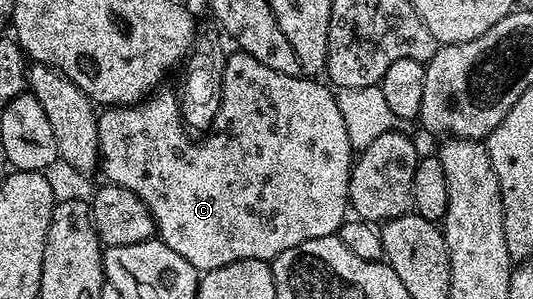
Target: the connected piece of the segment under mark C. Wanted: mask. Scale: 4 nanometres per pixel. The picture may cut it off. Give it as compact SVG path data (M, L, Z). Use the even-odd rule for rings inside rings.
M235 51L232 57L230 54L224 60L221 107L209 126L209 132L206 134L208 137L200 145L194 145L187 138L188 130L184 126L183 118L179 115L176 94L172 90L170 93L167 87L160 88L134 105L104 108L98 114L99 126L97 127L101 170L103 169L104 175L107 176L104 178L110 184L125 187L133 191L133 195L141 198L147 204L147 210L155 218L158 240L166 243L173 251L177 251L181 259L185 259L194 269L200 271L225 267L229 263L237 263L245 259L257 259L270 263L277 255L281 255L281 251L289 251L289 247L297 247L309 239L321 239L338 234L349 213L347 184L351 178L353 150L349 143L349 135L345 131L345 119L341 119L341 111L335 102L334 92L322 80L320 81L306 77L290 77L281 71L273 71L265 67L265 63L253 59L253 55Z

